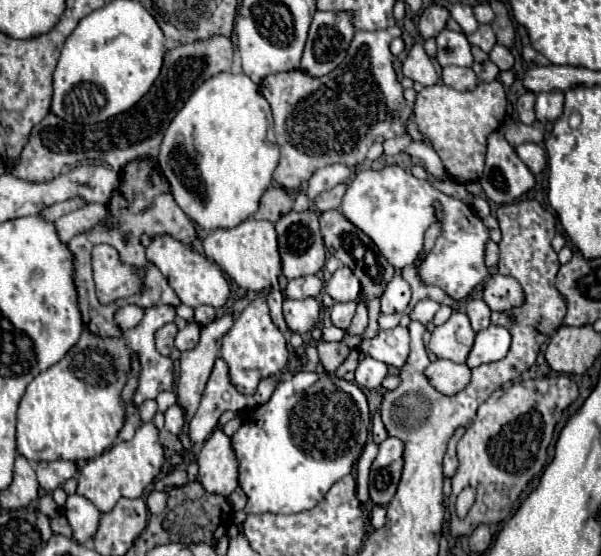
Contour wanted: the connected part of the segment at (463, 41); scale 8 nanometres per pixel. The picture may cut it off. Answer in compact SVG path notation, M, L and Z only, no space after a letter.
M443 30L437 36L437 56L439 66L471 66L473 56L469 50L469 42L463 32L455 30Z

